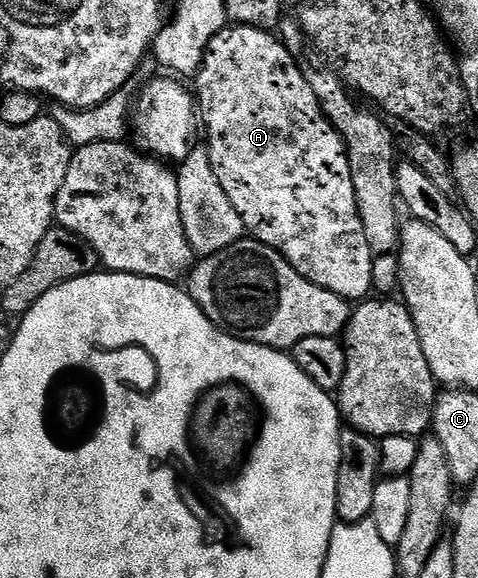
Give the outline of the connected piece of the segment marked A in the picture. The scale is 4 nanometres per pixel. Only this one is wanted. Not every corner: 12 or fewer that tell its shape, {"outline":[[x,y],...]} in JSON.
{"outline":[[273,34],[195,74],[208,166],[245,230],[349,303],[372,249],[345,142]]}

